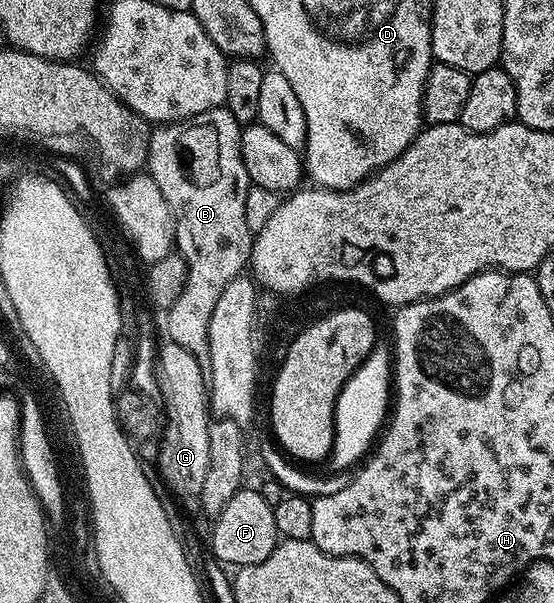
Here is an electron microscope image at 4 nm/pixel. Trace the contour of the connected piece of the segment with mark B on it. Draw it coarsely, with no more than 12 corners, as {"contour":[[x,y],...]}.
{"contour":[[241,124],[151,131],[146,173],[187,261],[167,335],[210,376],[209,320],[251,261]]}

